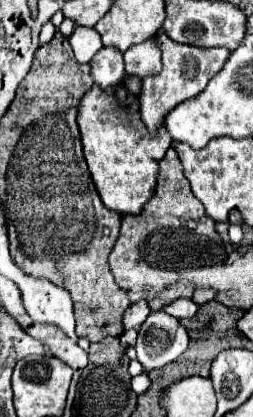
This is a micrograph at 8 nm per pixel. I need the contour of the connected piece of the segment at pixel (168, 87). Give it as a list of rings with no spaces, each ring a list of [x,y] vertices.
[[[160,33],[156,39],[162,49],[164,67],[158,75],[146,77],[142,81],[142,91],[140,91],[140,105],[142,105],[140,113],[142,113],[142,121],[148,125],[150,133],[154,133],[156,127],[160,127],[164,123],[164,117],[168,115],[168,111],[172,111],[178,103],[202,93],[206,89],[208,81],[224,67],[224,63],[230,57],[230,51],[224,47],[200,49],[200,47],[192,47],[192,45],[182,45],[182,43],[168,39],[166,33]]]

